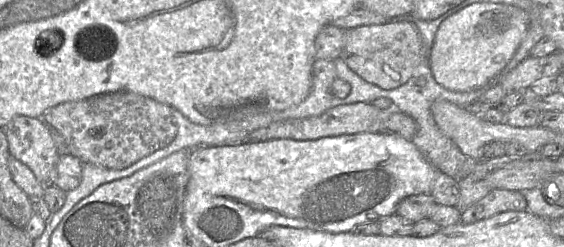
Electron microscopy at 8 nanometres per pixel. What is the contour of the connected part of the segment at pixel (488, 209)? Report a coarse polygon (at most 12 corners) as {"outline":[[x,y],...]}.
{"outline":[[492,189],[461,212],[471,224],[506,211],[526,211],[520,191]]}

